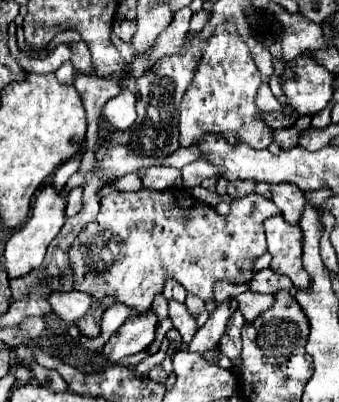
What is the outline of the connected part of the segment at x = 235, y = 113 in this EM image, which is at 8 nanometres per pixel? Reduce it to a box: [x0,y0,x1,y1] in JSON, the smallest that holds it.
[180,22,274,150]

